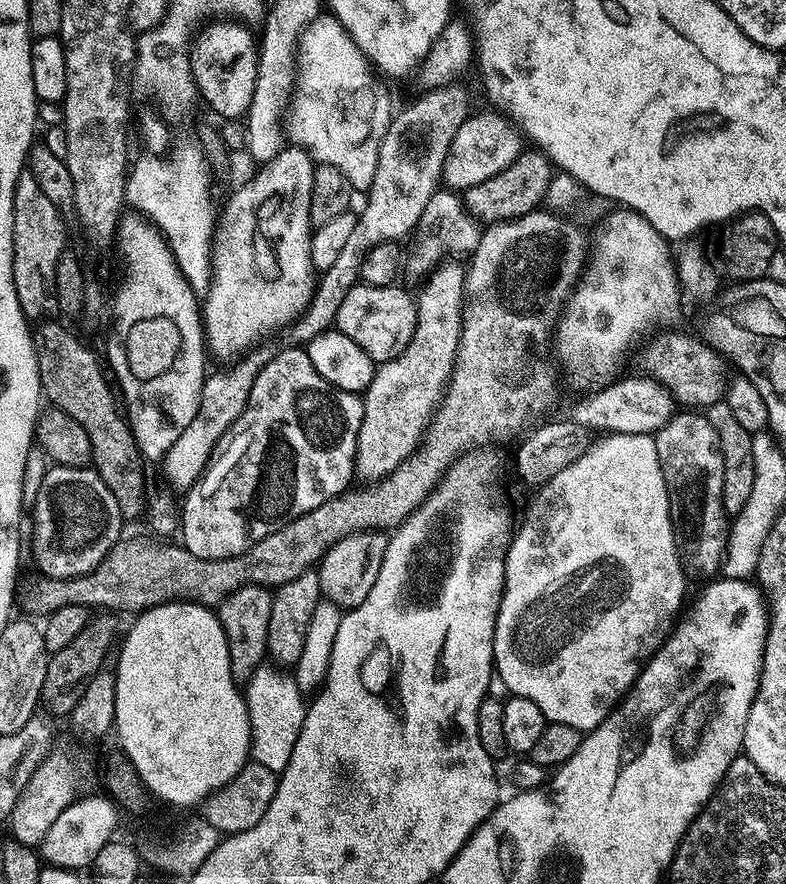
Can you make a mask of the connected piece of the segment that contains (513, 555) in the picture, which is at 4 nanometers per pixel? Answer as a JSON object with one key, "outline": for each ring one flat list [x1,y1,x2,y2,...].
{"outline":[[617,432,615,434,607,435,600,446,593,447,584,456,578,458,576,462,567,466,567,468,559,470,558,474,550,478,544,484,539,485,536,497,532,500,532,505,528,508,528,513,524,516,524,522,519,523,518,529,515,531,512,543,508,547,508,554,505,557,505,575,504,575,504,596,500,599,500,609,496,615,496,629,494,630,494,654,492,659,494,661,494,672,509,689,507,690,511,695,521,696,522,698,530,698,530,702,534,702,534,706,538,706,538,710,542,710,545,721,548,724,565,724,566,726,574,726,582,734,587,734,592,729,602,723,607,716,612,713,613,708,620,703,628,694,636,676,641,672,647,664,651,656,654,655,659,648,664,645,665,640,668,639,669,632,674,627,674,621,681,615,684,604,684,576,686,577,686,569,680,562,680,552,676,549,676,539,674,538,674,530,672,529,672,519,670,518,670,502,668,501,668,491,666,490,666,482,662,474,662,466,658,462,658,446,655,439,649,433,642,434,622,434]]}

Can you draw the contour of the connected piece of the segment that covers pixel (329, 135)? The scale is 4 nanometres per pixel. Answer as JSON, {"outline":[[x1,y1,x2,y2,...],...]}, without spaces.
{"outline":[[331,14,316,16,300,31,294,68,294,91,282,116,287,143,304,149,316,164,338,166,353,190,366,193,374,181,383,136,394,117,387,90,376,81,368,58]]}

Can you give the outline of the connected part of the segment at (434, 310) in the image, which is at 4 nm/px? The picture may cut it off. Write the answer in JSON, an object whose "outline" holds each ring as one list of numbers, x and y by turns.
{"outline":[[450,262,441,265,427,277,424,293,416,300,416,329,400,356,377,367,370,386,362,393,364,413,362,426,358,430,356,443,356,468,364,478,379,478,387,476,409,456,420,442,433,411,440,402,441,396,452,376,452,366,458,348,460,337,460,313,464,306,464,277,465,269,459,263]]}

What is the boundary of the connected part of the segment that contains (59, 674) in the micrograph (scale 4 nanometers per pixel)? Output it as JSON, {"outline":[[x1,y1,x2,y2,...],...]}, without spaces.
{"outline":[[112,614,93,615,87,626,82,630,82,634,76,635,67,646,62,646,62,650,51,653,47,657,45,682,42,683,39,703,43,710,45,708,49,712,49,714,47,713,49,717,71,717,75,706,84,694,84,688,95,678,100,669,105,667,104,659,108,656,108,650,115,638,116,641,118,638,118,632,116,636,115,619,117,620,117,617]]}

